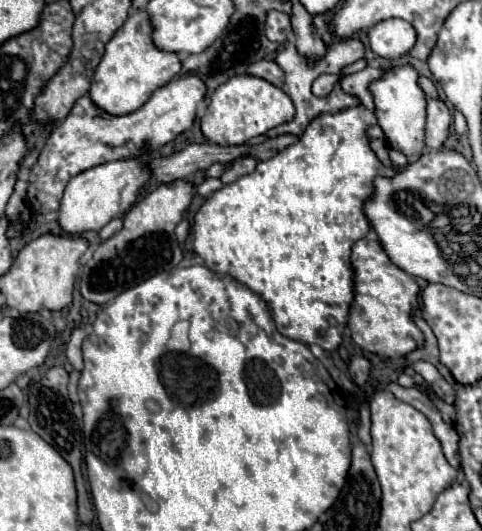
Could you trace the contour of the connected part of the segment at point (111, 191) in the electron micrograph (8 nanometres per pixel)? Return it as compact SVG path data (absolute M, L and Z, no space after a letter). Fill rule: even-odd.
M147 151L139 157L109 161L73 177L65 189L61 209L59 209L59 225L63 227L63 231L71 235L91 231L91 229L99 231L111 219L123 217L137 201L141 185L145 185L145 169L141 169L141 165L145 165L145 161L149 161L149 157L153 155L155 155L153 151Z

